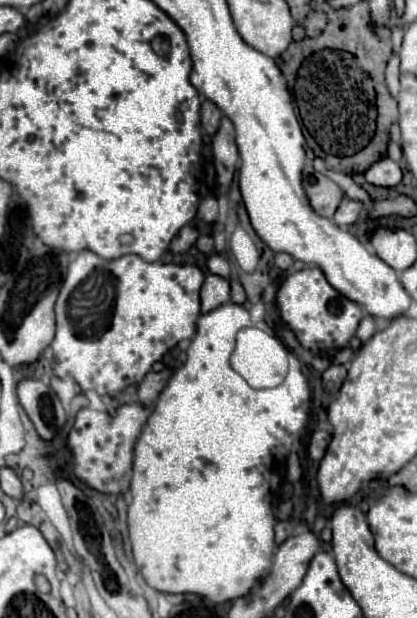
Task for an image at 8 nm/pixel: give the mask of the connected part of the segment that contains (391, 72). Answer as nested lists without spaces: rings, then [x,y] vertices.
[[[395,53],[391,55],[391,59],[387,63],[385,79],[387,79],[387,87],[389,87],[391,95],[397,97],[397,93],[399,93],[399,57]]]

